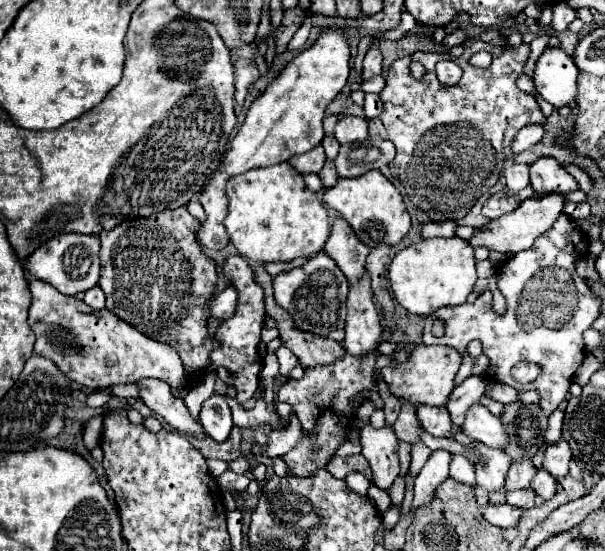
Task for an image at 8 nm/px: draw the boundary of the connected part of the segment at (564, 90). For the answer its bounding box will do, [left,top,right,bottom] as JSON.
[534,49,578,109]

